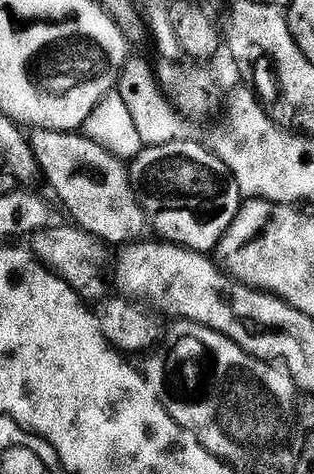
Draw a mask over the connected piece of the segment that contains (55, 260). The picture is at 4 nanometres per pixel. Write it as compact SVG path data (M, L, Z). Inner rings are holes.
M70 223L57 224L34 233L30 237L30 251L34 252L51 271L58 274L83 301L92 302L91 300L101 299L107 292L107 280L109 284L108 249L103 241L84 228L72 226Z

